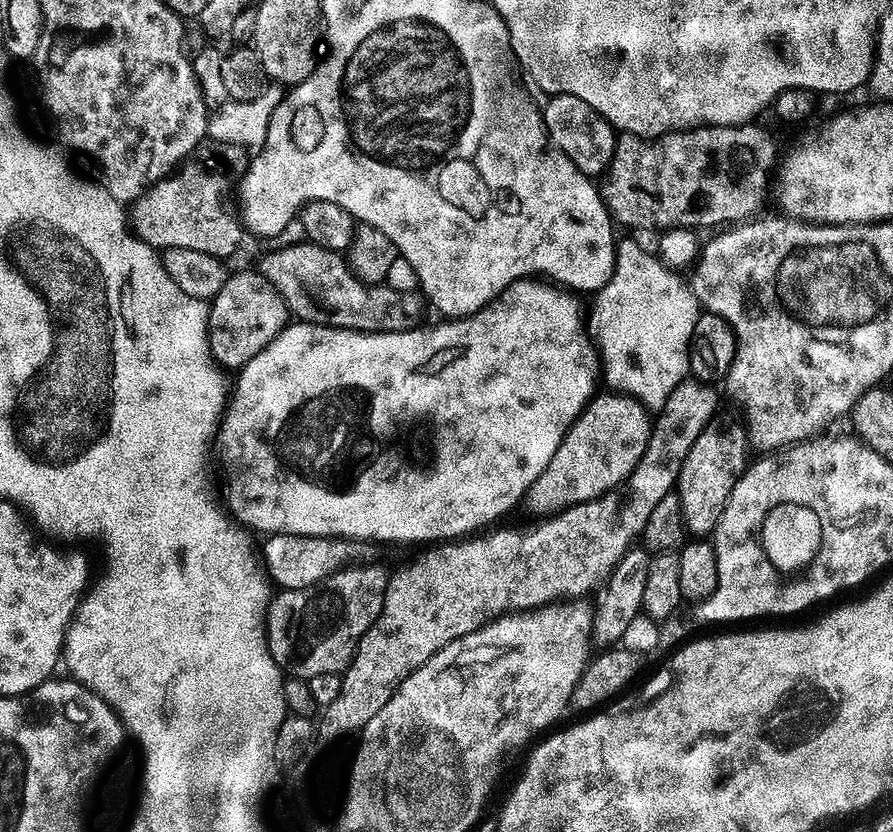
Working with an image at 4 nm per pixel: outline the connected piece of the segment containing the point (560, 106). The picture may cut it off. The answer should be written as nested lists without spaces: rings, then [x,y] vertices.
[[[574,94],[549,95],[545,100],[548,101],[542,104],[544,128],[552,147],[566,154],[566,158],[570,158],[570,162],[574,162],[582,174],[593,178],[603,177],[612,165],[617,129],[602,114],[598,114],[594,106],[582,102],[582,98],[574,98]]]

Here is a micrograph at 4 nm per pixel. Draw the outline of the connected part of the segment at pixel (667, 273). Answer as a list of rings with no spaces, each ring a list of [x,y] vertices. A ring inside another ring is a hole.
[[[624,240],[615,245],[615,264],[612,276],[604,287],[595,293],[592,313],[586,316],[586,331],[594,338],[602,361],[602,380],[617,394],[630,396],[649,410],[659,410],[666,398],[689,375],[688,343],[694,334],[694,326],[702,314],[689,285],[679,280],[677,273],[660,260],[658,255],[647,252],[636,240]]]

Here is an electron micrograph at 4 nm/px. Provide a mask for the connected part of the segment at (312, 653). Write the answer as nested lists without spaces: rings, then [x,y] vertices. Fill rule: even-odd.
[[[356,563],[336,569],[314,586],[280,590],[269,599],[263,619],[268,650],[276,665],[289,677],[308,681],[316,674],[343,673],[362,634],[366,634],[378,618],[389,569],[380,564]]]

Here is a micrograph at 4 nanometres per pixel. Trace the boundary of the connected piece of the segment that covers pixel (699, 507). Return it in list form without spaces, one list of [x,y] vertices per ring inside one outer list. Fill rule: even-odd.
[[[713,422],[705,426],[702,434],[698,434],[698,442],[690,446],[690,454],[686,454],[682,462],[674,491],[680,497],[684,527],[693,537],[704,538],[716,531],[716,523],[730,498],[732,487],[749,463],[748,437],[745,429],[737,424]]]

